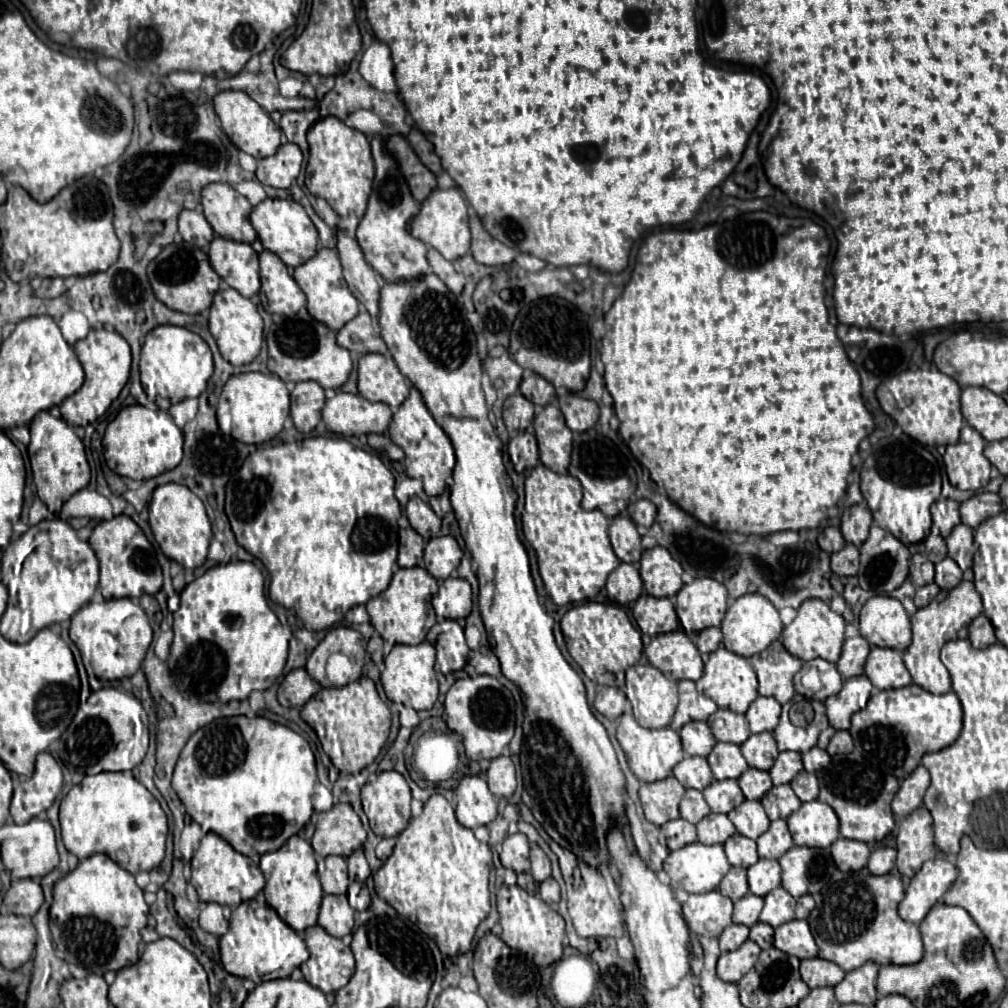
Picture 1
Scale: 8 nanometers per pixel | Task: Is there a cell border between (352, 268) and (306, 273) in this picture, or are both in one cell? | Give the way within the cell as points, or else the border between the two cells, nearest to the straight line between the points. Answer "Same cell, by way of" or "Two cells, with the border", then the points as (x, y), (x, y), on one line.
Two cells, with the border (334, 247), (340, 258), (343, 278), (353, 296), (360, 302), (362, 308)

